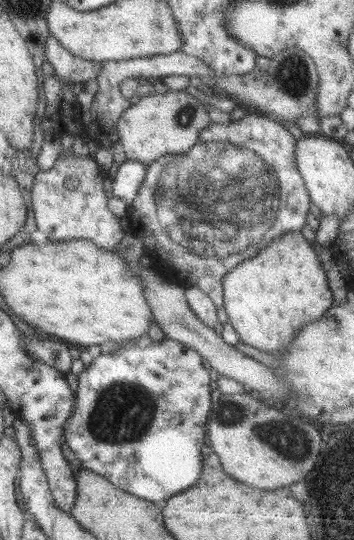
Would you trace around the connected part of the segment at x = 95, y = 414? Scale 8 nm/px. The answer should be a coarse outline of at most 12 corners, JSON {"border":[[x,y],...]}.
{"border":[[164,336],[77,375],[66,445],[146,501],[196,483],[201,356]]}

